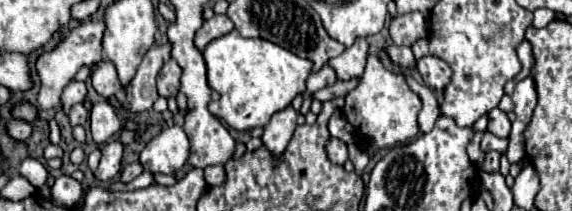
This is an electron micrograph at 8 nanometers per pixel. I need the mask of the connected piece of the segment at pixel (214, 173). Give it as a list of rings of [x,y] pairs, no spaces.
[[[221,164],[217,166],[207,166],[205,168],[205,182],[209,186],[219,186],[225,182],[225,168]]]

